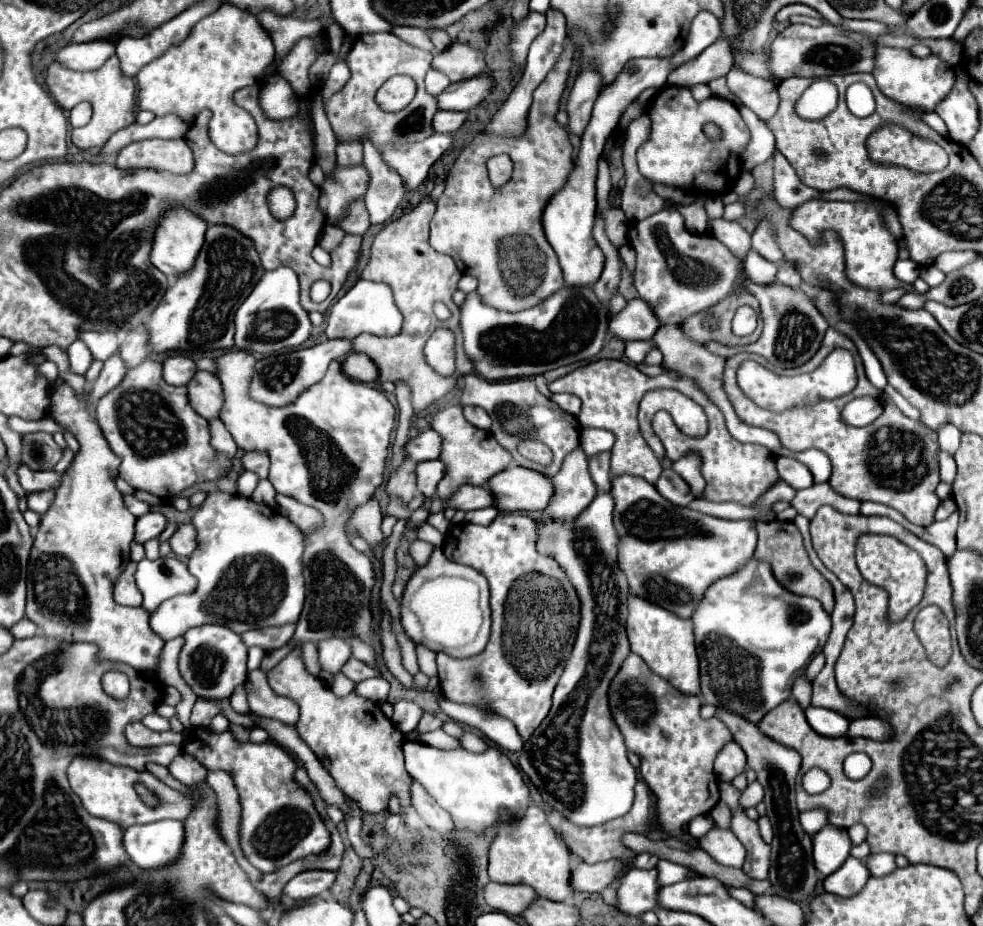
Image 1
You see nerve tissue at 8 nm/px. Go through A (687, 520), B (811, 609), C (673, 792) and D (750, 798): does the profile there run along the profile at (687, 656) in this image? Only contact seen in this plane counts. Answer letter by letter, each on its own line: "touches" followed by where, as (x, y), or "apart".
A: touches (661, 606)
B: touches (697, 655)
C: touches (660, 675)
D: apart

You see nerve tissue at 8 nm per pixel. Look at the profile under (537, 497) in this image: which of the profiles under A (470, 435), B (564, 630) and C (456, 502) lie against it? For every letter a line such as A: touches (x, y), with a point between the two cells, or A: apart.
A: touches (498, 473)
B: touches (511, 512)
C: touches (492, 494)

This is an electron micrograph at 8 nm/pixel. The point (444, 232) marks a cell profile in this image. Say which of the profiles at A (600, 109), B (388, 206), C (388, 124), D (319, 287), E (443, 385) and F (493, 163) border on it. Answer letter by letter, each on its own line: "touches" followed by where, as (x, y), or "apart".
A: touches (544, 230)
B: apart
C: apart
D: apart
E: touches (429, 236)
F: touches (487, 169)

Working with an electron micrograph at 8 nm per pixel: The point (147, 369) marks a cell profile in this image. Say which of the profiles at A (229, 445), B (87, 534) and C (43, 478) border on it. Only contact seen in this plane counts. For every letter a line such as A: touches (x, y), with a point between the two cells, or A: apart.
A: touches (213, 445)
B: touches (107, 442)
C: apart

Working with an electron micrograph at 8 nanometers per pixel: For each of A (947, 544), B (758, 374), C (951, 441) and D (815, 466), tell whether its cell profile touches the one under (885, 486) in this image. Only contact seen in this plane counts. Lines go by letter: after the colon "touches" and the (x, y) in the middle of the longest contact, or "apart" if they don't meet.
A: touches (915, 523)
B: touches (786, 376)
C: touches (937, 440)
D: touches (816, 449)

